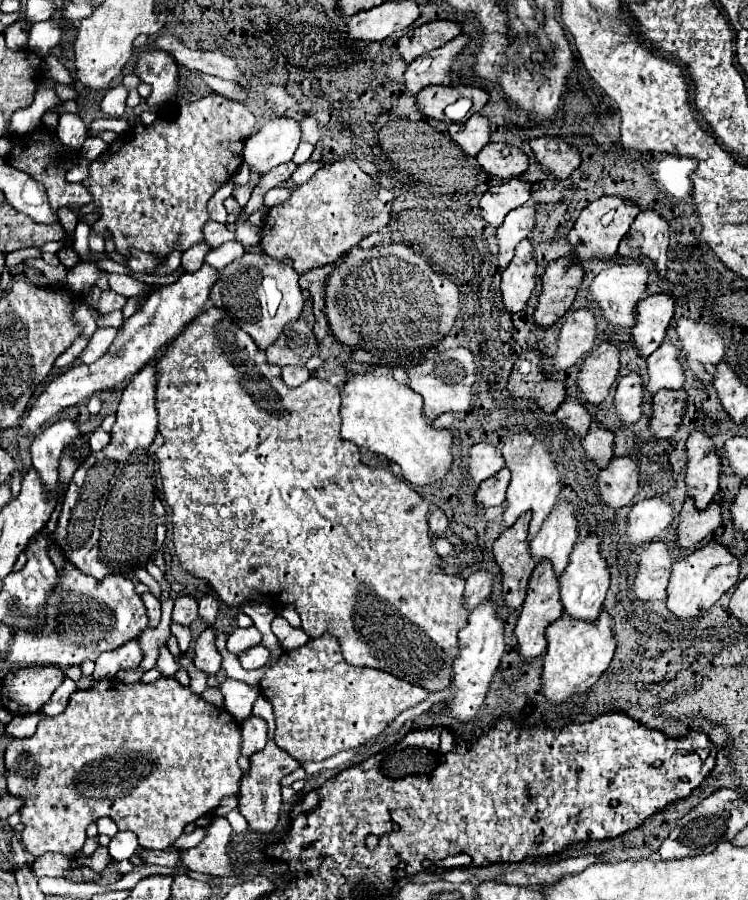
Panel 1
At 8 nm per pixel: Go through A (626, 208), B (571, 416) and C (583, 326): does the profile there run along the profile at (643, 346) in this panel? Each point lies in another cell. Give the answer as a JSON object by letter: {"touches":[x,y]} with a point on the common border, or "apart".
{"A":"apart","B":"apart","C":"apart"}

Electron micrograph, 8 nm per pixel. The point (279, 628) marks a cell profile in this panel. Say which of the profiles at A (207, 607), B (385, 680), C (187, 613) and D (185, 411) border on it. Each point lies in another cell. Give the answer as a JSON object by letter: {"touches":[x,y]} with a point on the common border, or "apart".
{"A":"apart","B":{"touches":[298,647]},"C":"apart","D":{"touches":[305,632]}}

